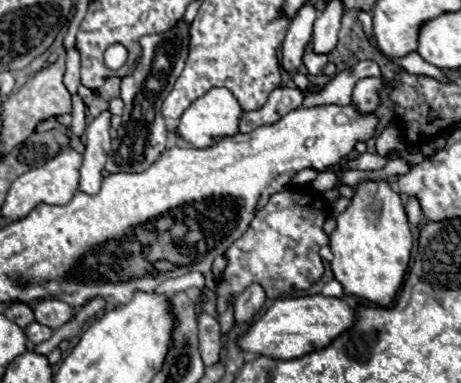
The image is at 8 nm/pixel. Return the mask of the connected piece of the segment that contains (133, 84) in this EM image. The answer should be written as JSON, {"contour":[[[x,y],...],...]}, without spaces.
{"contour":[[[178,21],[164,35],[146,35],[140,39],[142,57],[132,75],[122,79],[120,97],[124,101],[122,125],[116,139],[112,139],[112,151],[106,161],[108,173],[142,173],[146,171],[166,149],[168,129],[162,115],[162,103],[172,91],[180,71],[184,69],[188,51],[188,25]]]}

